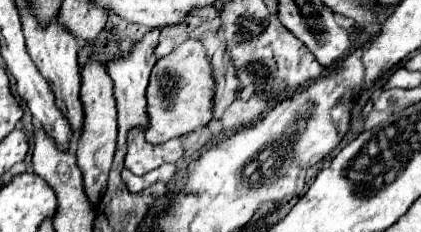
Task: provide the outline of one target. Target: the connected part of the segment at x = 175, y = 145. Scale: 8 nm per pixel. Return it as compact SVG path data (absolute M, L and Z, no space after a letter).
M131 130L127 136L127 156L125 156L125 168L131 170L137 176L143 176L155 168L159 168L165 162L175 164L183 156L181 138L173 138L165 144L151 146L141 130Z

